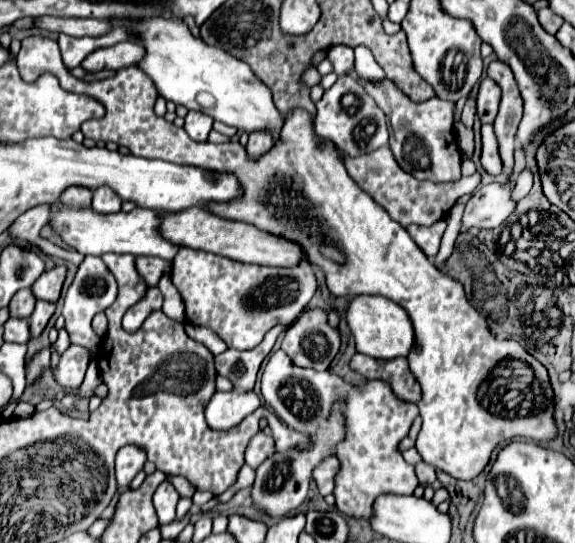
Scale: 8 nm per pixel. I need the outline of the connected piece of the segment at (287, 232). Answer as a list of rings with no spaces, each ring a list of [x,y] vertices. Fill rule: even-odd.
[[[29,35],[21,41],[21,51],[17,55],[17,67],[25,81],[35,81],[41,73],[51,71],[53,75],[57,75],[57,79],[65,91],[87,93],[87,95],[93,95],[97,101],[101,101],[107,109],[105,117],[97,119],[97,121],[91,119],[81,125],[83,135],[89,139],[105,141],[105,143],[113,141],[117,145],[125,145],[137,157],[163,159],[163,161],[171,161],[171,163],[179,163],[179,165],[195,165],[195,167],[205,167],[211,171],[233,171],[241,179],[241,183],[249,189],[245,189],[245,195],[233,203],[213,203],[211,213],[225,217],[225,219],[233,219],[233,221],[245,221],[245,223],[259,227],[261,231],[297,241],[301,247],[305,247],[309,261],[327,273],[327,287],[331,293],[335,293],[335,295],[381,295],[381,297],[387,297],[387,299],[399,303],[407,311],[407,315],[413,323],[415,339],[417,339],[417,347],[413,347],[413,351],[409,351],[407,359],[409,359],[411,371],[415,373],[415,377],[423,389],[423,399],[417,403],[419,415],[423,417],[423,427],[419,431],[415,447],[421,453],[425,463],[443,469],[445,473],[449,473],[455,479],[471,481],[489,465],[491,451],[499,443],[511,441],[515,437],[529,439],[533,443],[545,443],[545,441],[553,441],[557,437],[557,423],[555,423],[553,411],[549,411],[549,415],[545,415],[545,411],[541,411],[541,419],[537,419],[537,415],[529,415],[529,419],[501,419],[501,415],[489,415],[489,411],[485,411],[485,407],[481,407],[481,403],[477,403],[477,387],[504,359],[524,361],[529,367],[533,367],[533,371],[535,371],[537,379],[541,379],[541,383],[551,383],[549,373],[543,367],[543,363],[539,363],[531,353],[525,351],[523,345],[519,345],[517,341],[511,341],[511,339],[499,341],[489,331],[487,319],[483,315],[479,315],[469,305],[469,301],[465,297],[463,283],[443,271],[437,271],[437,267],[433,267],[433,263],[417,247],[417,243],[413,243],[413,239],[409,237],[405,227],[395,223],[389,217],[389,213],[379,203],[373,201],[371,195],[365,195],[365,191],[361,191],[361,187],[357,187],[357,183],[353,183],[353,179],[341,165],[341,161],[337,157],[339,153],[331,141],[317,143],[317,135],[313,131],[313,119],[307,111],[295,109],[293,113],[289,113],[285,117],[285,125],[281,129],[279,145],[275,145],[259,161],[249,161],[245,157],[245,147],[239,145],[237,141],[223,143],[223,145],[197,143],[197,141],[189,139],[185,129],[177,129],[173,123],[167,123],[165,119],[157,117],[153,113],[157,89],[153,87],[151,79],[139,67],[119,69],[117,75],[111,79],[101,79],[101,81],[91,81],[91,83],[79,81],[65,67],[63,59],[61,59],[61,51],[57,47],[57,41],[43,37],[43,35]]]

